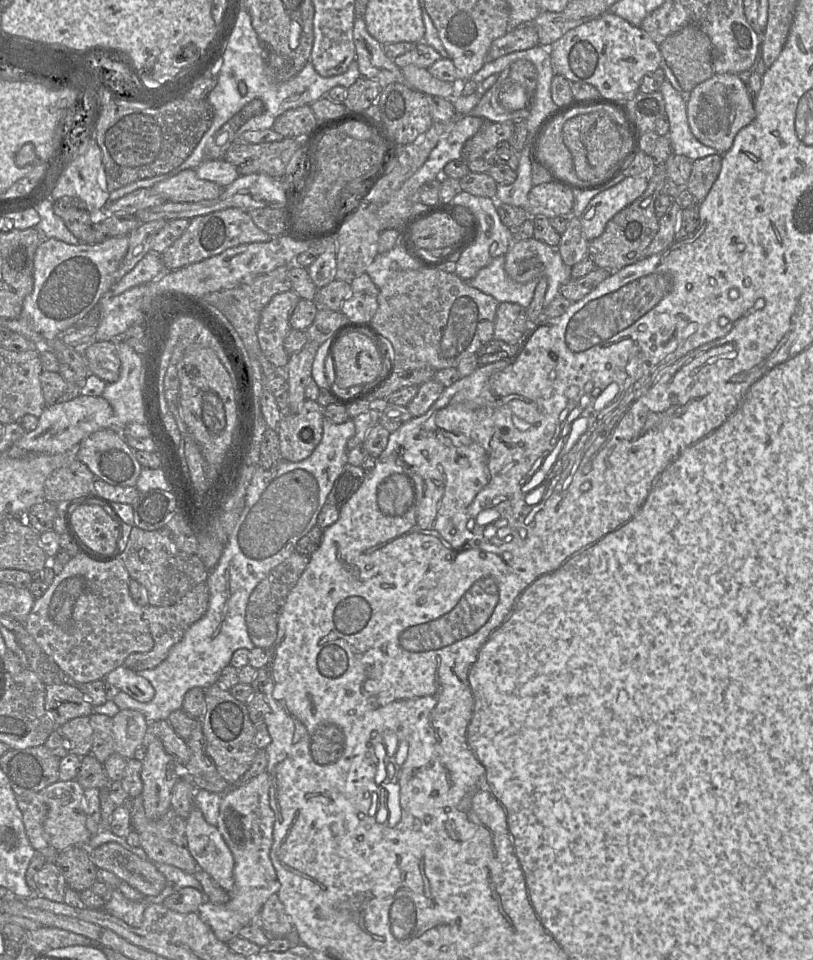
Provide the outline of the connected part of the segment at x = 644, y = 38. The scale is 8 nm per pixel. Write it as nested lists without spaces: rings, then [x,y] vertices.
[[[611,12],[570,30],[545,48],[549,49],[555,74],[571,83],[591,84],[602,96],[620,102],[639,92],[644,76],[656,71],[663,58],[659,45],[646,31]]]

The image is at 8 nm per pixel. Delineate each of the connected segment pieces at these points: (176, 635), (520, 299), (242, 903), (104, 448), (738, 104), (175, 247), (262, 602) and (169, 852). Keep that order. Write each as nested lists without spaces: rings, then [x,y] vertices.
[[[206,582],[200,583],[183,596],[177,603],[170,606],[152,606],[143,608],[142,617],[147,622],[154,646],[146,653],[132,653],[124,661],[124,666],[137,672],[153,669],[162,663],[169,655],[170,650],[184,636],[188,628],[204,616],[209,605],[209,588]]]
[[[505,255],[496,257],[490,264],[468,280],[468,284],[495,298],[498,303],[512,302],[525,309],[531,304],[538,280],[517,283],[505,272]]]
[[[263,771],[243,785],[222,794],[217,828],[234,859],[234,884],[228,892],[230,899],[227,903],[214,904],[206,901],[199,906],[197,913],[224,943],[239,936],[241,928],[257,925],[264,903],[280,889],[270,858],[275,815],[270,807],[269,789],[270,776],[267,771]]]
[[[102,428],[83,439],[76,458],[101,480],[115,486],[136,486],[142,466],[118,429]]]
[[[714,74],[687,95],[687,118],[699,142],[724,154],[731,148],[736,134],[755,118],[754,102],[739,75]]]
[[[227,208],[190,219],[186,231],[161,254],[161,259],[167,269],[176,270],[219,255],[229,248],[241,244],[265,242],[271,238],[272,236],[255,225],[247,211]]]
[[[294,551],[288,558],[273,568],[250,595],[246,607],[246,625],[249,637],[255,647],[269,649],[274,644],[277,637],[278,620],[285,600],[296,585],[308,562],[309,557]]]
[[[141,795],[131,798],[131,800],[133,801],[133,807],[130,811],[131,827],[139,834],[141,847],[150,861],[154,864],[169,864],[189,874],[194,874],[195,871],[201,869],[188,849],[186,819],[169,808],[160,819],[150,820],[145,814]]]

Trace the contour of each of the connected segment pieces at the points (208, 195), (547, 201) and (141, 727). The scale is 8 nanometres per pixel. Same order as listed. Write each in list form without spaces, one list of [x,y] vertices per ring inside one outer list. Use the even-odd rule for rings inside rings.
[[[186,169],[155,184],[152,189],[171,202],[199,202],[218,198],[224,188],[198,177],[195,169]]]
[[[553,181],[533,186],[528,194],[527,213],[530,217],[548,219],[572,215],[574,191]]]
[[[120,710],[112,717],[115,753],[134,758],[136,749],[149,740],[149,722],[138,710]]]

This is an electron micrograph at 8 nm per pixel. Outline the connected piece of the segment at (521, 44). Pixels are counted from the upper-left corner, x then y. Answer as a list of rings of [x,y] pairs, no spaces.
[[[533,24],[521,25],[493,41],[486,54],[485,62],[492,62],[502,56],[537,45],[539,45],[539,36],[535,26]]]

